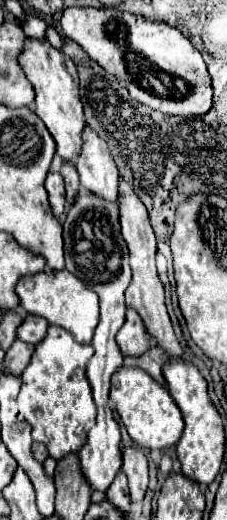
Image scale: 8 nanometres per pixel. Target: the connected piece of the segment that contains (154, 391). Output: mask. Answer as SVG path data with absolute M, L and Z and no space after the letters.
M122 366L112 374L112 388L110 400L114 402L116 412L120 414L130 438L148 450L166 450L180 440L182 434L182 414L168 394L164 386L160 386L150 374L140 368Z

